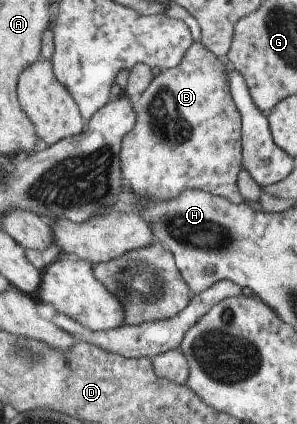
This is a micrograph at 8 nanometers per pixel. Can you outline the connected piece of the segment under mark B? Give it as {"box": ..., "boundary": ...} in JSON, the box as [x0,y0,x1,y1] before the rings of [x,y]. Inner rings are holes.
{"box":[118,40,243,204],"boundary":[[[192,40],[192,43],[183,53],[182,59],[171,68],[159,71],[156,76],[152,76],[151,82],[147,88],[137,98],[133,99],[134,112],[137,114],[137,121],[129,134],[122,139],[121,148],[118,152],[121,158],[121,176],[126,184],[131,187],[134,195],[143,197],[144,199],[165,200],[181,191],[187,189],[197,189],[203,192],[208,192],[213,196],[223,197],[225,200],[231,201],[233,204],[243,202],[242,196],[236,187],[238,172],[242,169],[242,148],[240,145],[240,114],[231,98],[230,90],[228,89],[228,74],[224,71],[222,60],[216,57],[212,52],[209,52],[203,44],[197,40]]]}

